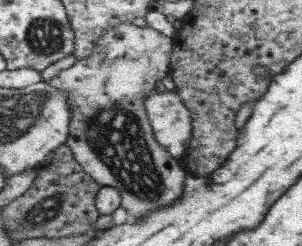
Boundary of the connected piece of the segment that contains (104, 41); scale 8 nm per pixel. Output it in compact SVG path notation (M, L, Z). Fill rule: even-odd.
M119 23L106 30L96 41L94 49L85 57L74 61L67 69L59 70L45 82L67 95L70 108L69 133L65 145L70 148L86 173L100 186L114 187L120 194L119 206L125 209L128 218L137 221L149 211L175 202L181 194L186 171L154 139L146 113L142 109L143 99L154 90L156 81L169 71L169 57L173 39L153 29L139 28L131 23Z

